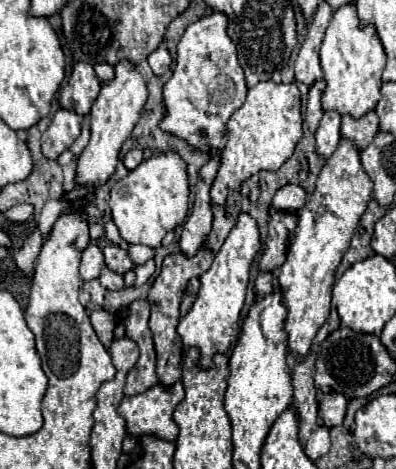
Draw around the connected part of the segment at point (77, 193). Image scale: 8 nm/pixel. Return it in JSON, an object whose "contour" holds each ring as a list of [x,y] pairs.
{"contour":[[[121,60],[113,66],[115,78],[101,84],[101,92],[91,108],[91,140],[89,146],[83,150],[83,154],[77,160],[77,190],[65,194],[65,200],[75,200],[81,196],[87,196],[89,186],[99,186],[109,180],[109,176],[115,172],[115,166],[119,162],[119,150],[121,144],[129,138],[131,130],[135,128],[141,110],[147,100],[147,84],[143,76],[139,74],[137,66],[129,60]]]}

